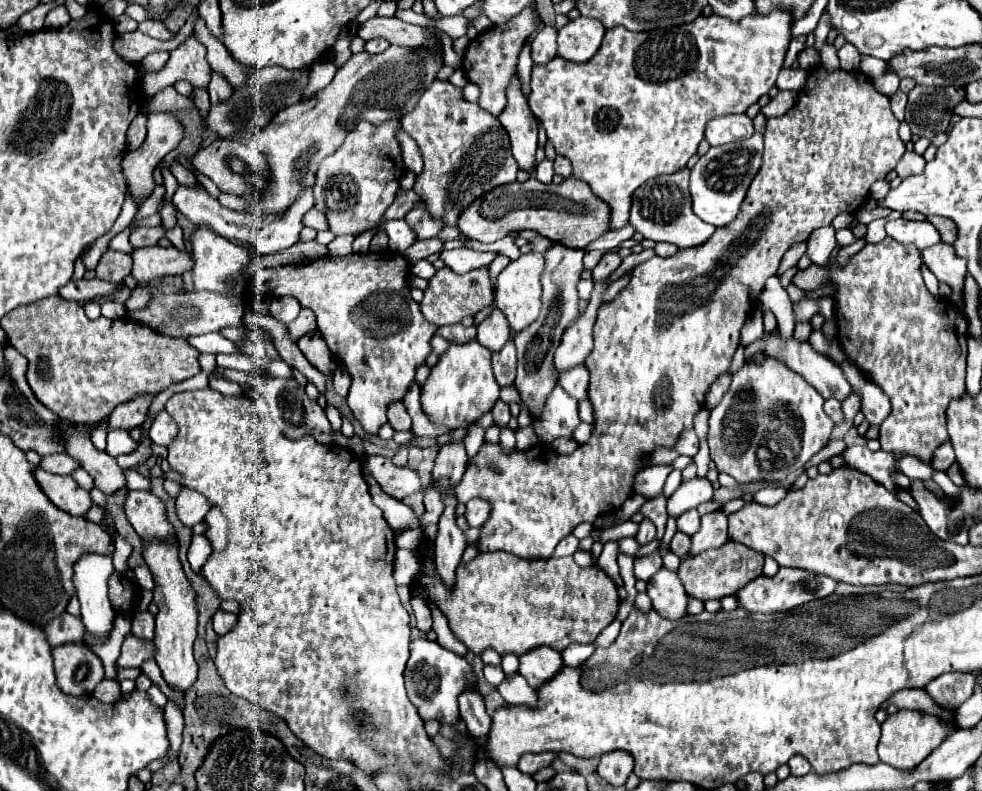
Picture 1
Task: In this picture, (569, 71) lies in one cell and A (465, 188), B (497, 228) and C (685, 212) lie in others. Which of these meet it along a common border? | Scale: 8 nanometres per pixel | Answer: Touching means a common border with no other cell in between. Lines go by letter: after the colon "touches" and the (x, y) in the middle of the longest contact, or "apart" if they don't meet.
A: apart
B: touches (596, 196)
C: touches (644, 183)

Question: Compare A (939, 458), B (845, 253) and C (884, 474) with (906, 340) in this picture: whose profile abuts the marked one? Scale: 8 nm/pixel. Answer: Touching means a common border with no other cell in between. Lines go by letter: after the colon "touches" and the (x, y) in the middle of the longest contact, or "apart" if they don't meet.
A: touches (936, 449)
B: touches (850, 257)
C: touches (895, 450)

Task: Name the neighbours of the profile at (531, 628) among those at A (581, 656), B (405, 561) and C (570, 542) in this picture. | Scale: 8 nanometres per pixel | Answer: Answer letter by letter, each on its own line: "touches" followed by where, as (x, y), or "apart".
A: touches (579, 643)
B: touches (417, 575)
C: touches (562, 556)

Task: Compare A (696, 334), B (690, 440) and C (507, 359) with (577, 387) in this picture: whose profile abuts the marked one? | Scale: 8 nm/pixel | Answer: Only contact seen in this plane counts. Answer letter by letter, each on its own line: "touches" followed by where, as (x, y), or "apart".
A: touches (588, 380)
B: apart
C: apart

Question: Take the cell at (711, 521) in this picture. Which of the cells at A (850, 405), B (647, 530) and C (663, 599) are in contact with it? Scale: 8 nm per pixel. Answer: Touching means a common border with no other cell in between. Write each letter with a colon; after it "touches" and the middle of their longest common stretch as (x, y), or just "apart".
A: apart
B: apart
C: apart

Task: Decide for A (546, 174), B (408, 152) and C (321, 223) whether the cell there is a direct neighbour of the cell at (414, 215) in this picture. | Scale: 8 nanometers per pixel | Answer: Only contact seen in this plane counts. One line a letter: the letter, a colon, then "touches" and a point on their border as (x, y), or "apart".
A: apart
B: apart
C: apart

